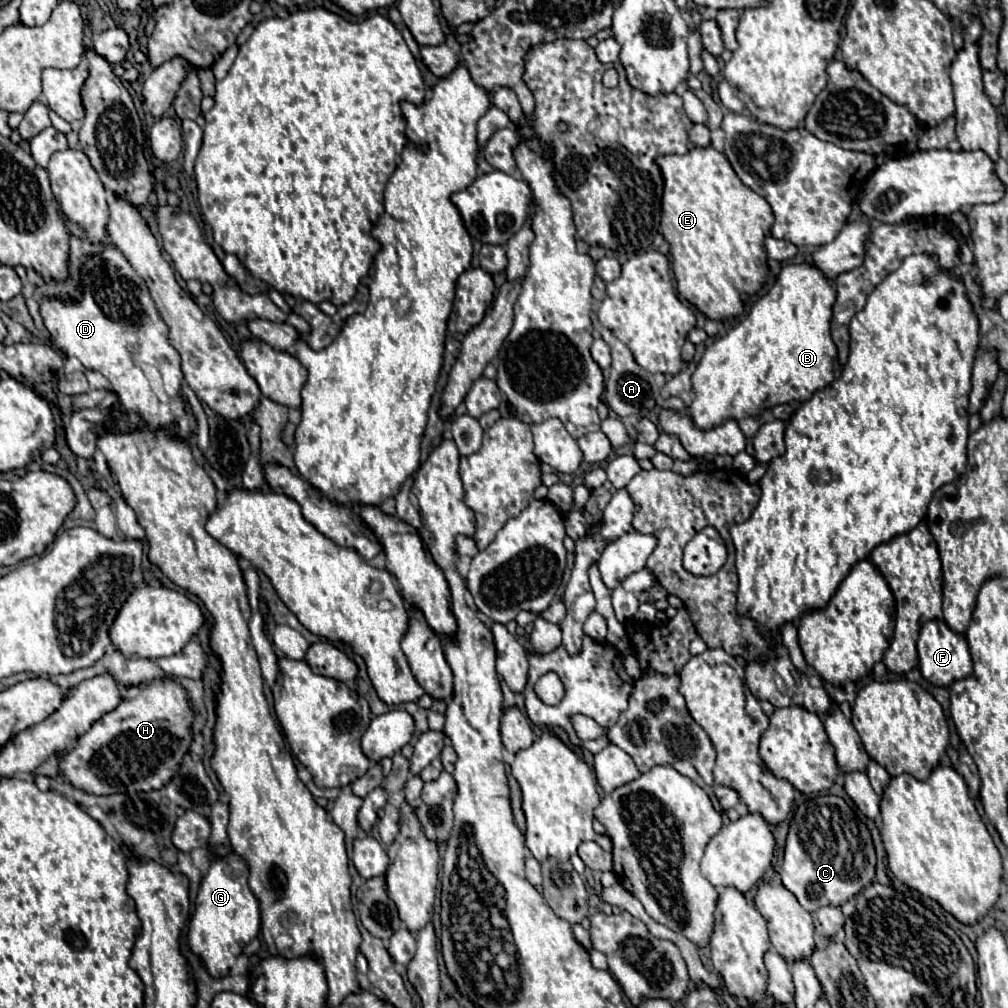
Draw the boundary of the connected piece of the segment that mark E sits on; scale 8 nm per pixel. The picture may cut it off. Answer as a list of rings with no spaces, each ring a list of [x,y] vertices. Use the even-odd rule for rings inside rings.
[[[695,147],[687,155],[665,155],[659,157],[657,163],[661,165],[665,179],[659,231],[671,245],[679,295],[695,305],[707,319],[723,321],[741,315],[745,309],[745,297],[755,295],[769,275],[767,253],[763,247],[765,235],[773,225],[773,211],[769,203],[765,203],[765,199],[761,199],[755,191],[749,191],[749,187],[733,175],[733,167],[729,167],[725,155],[713,147]]]

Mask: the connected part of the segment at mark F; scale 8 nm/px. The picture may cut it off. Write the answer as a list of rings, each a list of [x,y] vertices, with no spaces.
[[[937,619],[937,621],[929,621],[921,627],[919,633],[919,641],[917,641],[917,651],[919,651],[919,669],[921,675],[937,685],[937,687],[949,687],[951,683],[955,683],[957,679],[965,679],[965,675],[969,675],[969,671],[973,671],[973,663],[971,663],[971,655],[969,655],[969,645],[965,643],[965,637],[951,631],[947,627],[945,621]]]

